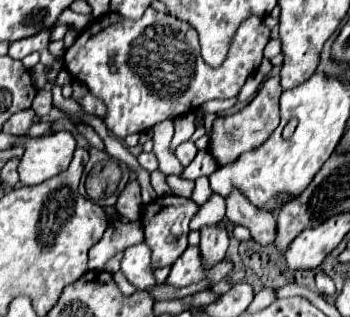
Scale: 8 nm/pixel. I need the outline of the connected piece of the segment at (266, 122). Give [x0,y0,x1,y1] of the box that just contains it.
[210,76,282,166]

